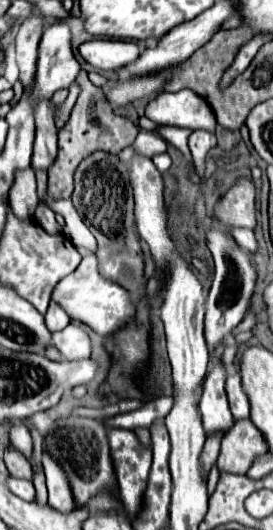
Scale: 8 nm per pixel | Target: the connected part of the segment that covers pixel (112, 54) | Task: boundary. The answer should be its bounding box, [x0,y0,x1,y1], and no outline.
[80,40,140,70]

